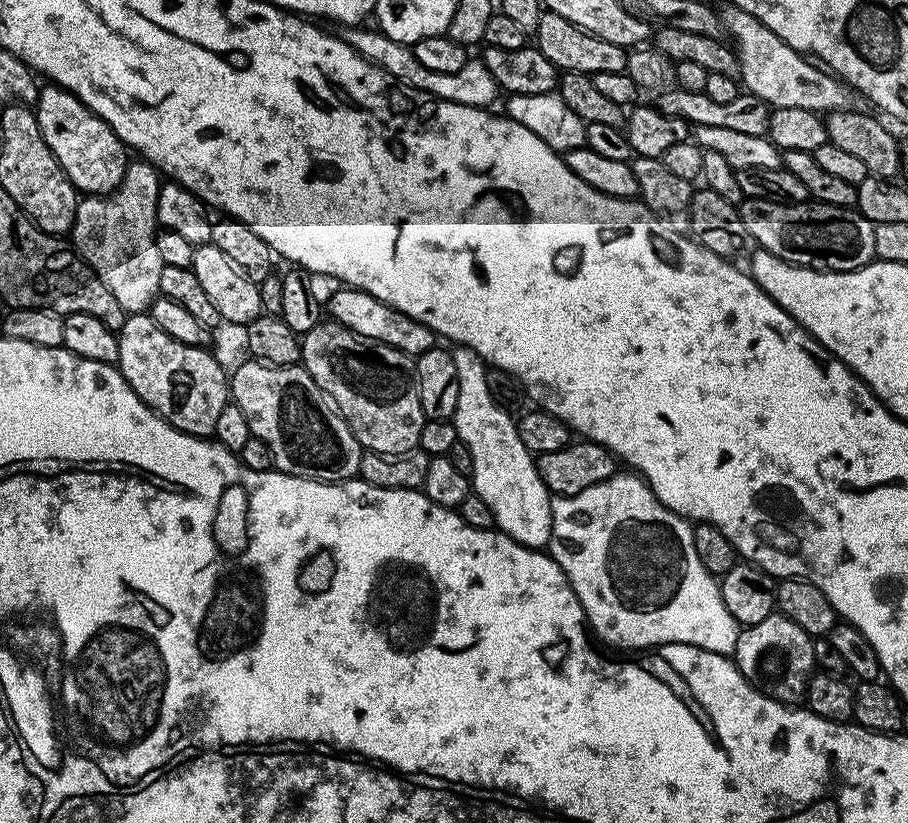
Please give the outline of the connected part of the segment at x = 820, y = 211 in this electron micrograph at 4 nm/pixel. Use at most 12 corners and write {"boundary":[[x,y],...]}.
{"boundary":[[740,201],[763,251],[819,272],[876,260],[855,207]]}

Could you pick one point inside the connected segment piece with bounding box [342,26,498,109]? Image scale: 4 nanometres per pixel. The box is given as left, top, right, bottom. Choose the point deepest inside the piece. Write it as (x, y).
(474, 86)

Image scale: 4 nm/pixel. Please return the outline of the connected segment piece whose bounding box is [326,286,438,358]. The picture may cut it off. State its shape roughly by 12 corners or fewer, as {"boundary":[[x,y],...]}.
{"boundary":[[360,288],[326,300],[335,323],[413,358],[437,347],[422,322]]}

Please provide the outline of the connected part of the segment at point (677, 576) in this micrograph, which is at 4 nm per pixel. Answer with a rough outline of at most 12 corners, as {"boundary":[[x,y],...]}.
{"boundary":[[639,475],[552,501],[550,555],[621,650],[735,653],[693,525]]}

